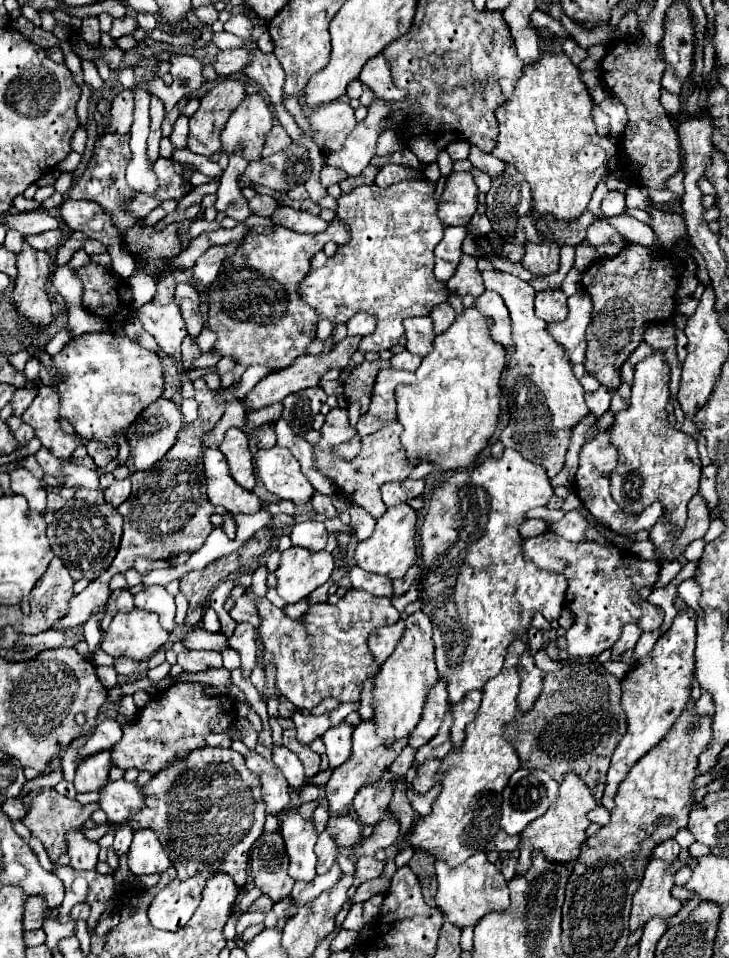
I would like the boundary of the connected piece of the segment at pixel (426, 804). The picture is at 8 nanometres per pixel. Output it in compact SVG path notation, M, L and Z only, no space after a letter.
M406 782L406 795L408 800L410 800L410 804L412 804L412 808L420 814L420 816L428 816L428 812L430 812L430 806L432 806L432 802L436 800L436 796L440 794L440 784L434 784L430 790L428 790L428 794L424 794L421 796L416 796L413 798L413 790L411 783Z

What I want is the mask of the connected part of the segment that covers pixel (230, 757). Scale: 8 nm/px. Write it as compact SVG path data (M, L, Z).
M200 748L192 750L186 760L176 760L176 764L164 768L152 776L152 780L144 786L146 802L144 808L132 816L130 826L132 830L150 828L164 840L164 850L168 852L172 866L178 870L176 878L158 894L148 908L148 918L154 928L160 930L180 930L200 904L200 894L204 882L214 872L228 872L238 886L246 884L246 866L248 866L248 852L254 840L264 832L264 800L260 796L260 778L248 770L244 764L242 754L234 752L232 748Z

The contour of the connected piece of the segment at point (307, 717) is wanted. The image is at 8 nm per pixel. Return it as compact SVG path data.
M324 712L320 716L314 714L294 714L292 716L298 732L298 742L300 744L310 744L312 740L320 738L328 728L330 728L330 712Z

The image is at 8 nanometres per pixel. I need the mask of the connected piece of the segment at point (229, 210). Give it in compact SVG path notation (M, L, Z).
M236 148L236 152L232 152L230 162L226 172L220 178L220 186L218 186L218 200L216 200L216 210L218 212L226 212L228 216L232 216L234 220L246 220L250 216L250 210L246 206L246 198L240 192L240 184L238 184L238 176L240 172L244 172L244 168L248 166L248 160L244 158L244 150Z

